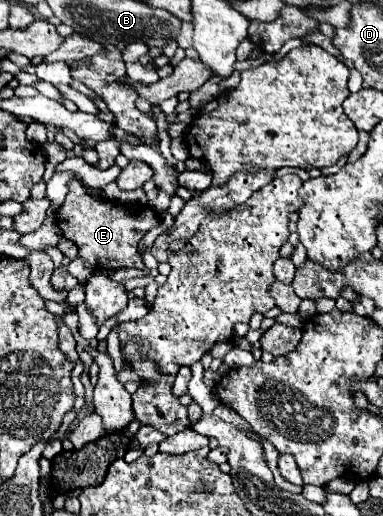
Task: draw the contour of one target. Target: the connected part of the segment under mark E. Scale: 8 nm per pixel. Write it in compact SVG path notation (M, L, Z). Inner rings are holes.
M80 182L70 184L70 192L56 212L56 224L62 230L62 236L72 240L78 250L80 258L86 260L94 270L118 270L118 268L144 268L144 262L138 254L138 242L142 236L158 226L158 214L148 206L116 206L108 200L94 198L84 192Z

